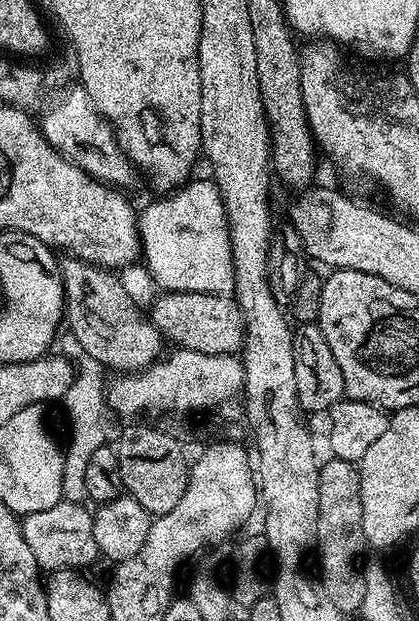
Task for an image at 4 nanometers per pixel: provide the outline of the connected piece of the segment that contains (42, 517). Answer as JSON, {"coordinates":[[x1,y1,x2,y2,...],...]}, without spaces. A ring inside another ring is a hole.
{"coordinates":[[60,500,57,506,49,510,37,510,33,514,23,516,21,523,25,542,33,550,33,558,37,558,40,569,44,573,66,572,68,570,87,570,101,553,97,546,97,538,93,536,92,509,86,503]]}

